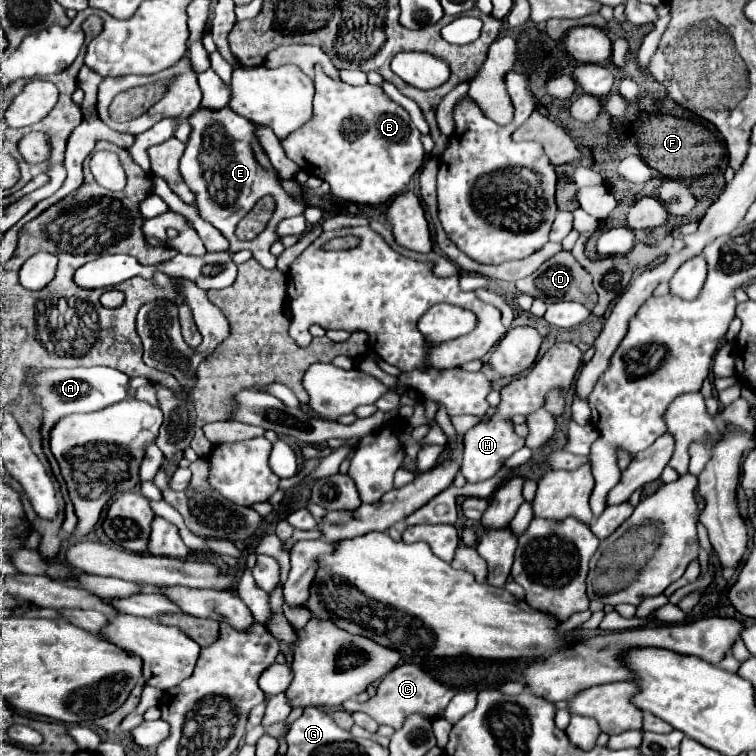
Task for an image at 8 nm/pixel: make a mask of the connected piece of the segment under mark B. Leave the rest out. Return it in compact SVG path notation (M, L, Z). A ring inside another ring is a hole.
M322 70L316 72L314 84L314 114L304 126L300 126L296 132L282 140L286 156L300 168L308 170L310 176L318 176L328 182L332 196L338 200L372 206L382 204L392 196L398 196L412 180L414 172L424 164L426 156L420 142L420 132L414 128L414 124L410 124L408 112L396 102L392 102L380 86L350 86L342 80L326 76Z

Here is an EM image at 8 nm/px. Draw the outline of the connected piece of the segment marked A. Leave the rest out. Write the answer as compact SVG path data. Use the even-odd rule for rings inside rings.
M92 366L92 368L50 368L50 370L38 370L34 372L34 378L28 382L30 392L38 400L42 408L42 446L44 452L48 450L48 432L54 422L58 422L62 416L74 414L74 412L96 412L100 408L106 408L110 404L116 404L126 398L126 386L128 376L106 366Z

